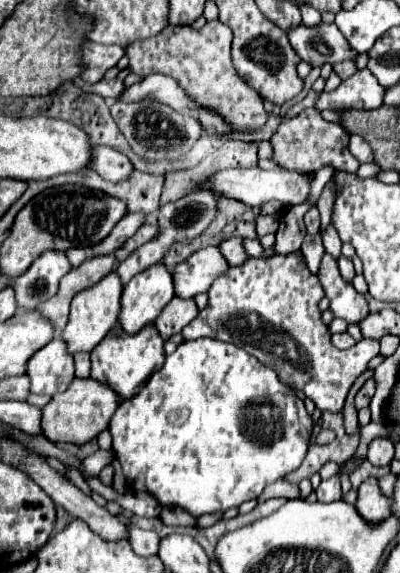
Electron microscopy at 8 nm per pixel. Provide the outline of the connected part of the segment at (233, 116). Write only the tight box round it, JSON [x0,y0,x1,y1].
[126,21,268,131]

